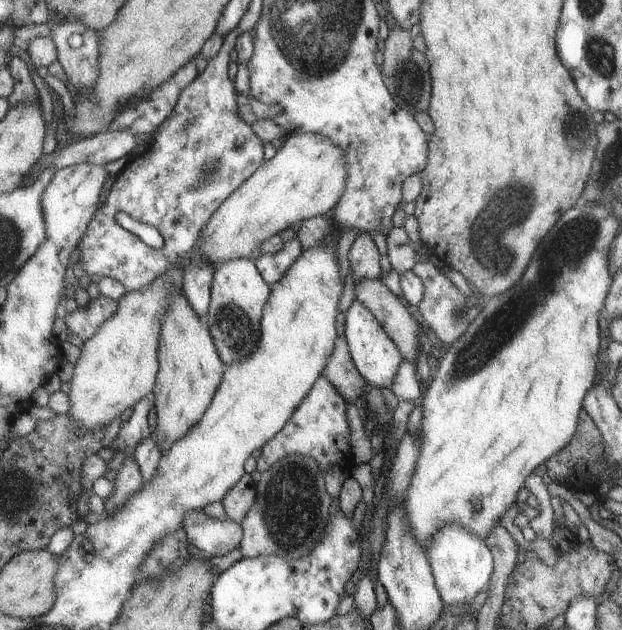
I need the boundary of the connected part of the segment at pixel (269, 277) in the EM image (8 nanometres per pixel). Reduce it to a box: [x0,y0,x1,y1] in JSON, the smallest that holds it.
[257,238,303,286]

